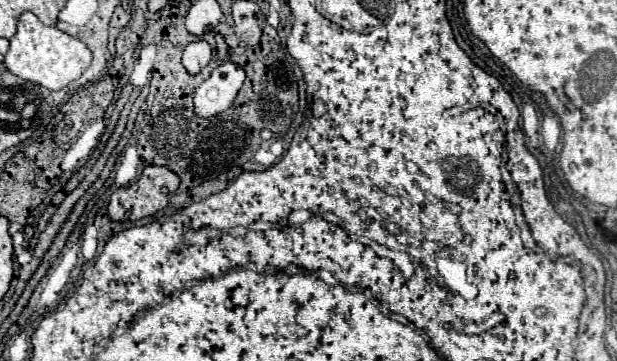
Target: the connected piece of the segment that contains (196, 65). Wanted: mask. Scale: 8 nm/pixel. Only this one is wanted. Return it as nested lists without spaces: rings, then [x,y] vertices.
[[[196,40],[184,48],[182,64],[188,70],[188,74],[198,74],[212,58],[212,48],[204,40]]]

